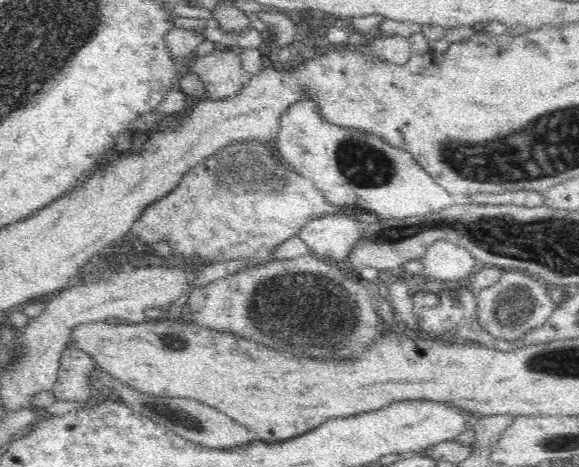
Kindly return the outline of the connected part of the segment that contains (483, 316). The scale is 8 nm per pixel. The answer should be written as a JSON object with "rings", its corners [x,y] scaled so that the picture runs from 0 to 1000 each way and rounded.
{"rings":[[[869,576],[864,600],[843,617],[832,617],[822,640],[829,700],[867,730],[891,728],[914,707],[940,694],[964,653],[964,638],[952,627],[948,608],[895,576]]]}

